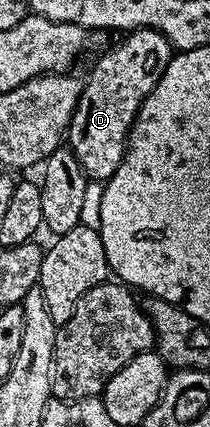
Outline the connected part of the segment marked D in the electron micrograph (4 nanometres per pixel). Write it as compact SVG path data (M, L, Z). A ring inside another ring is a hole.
M136 27L125 32L121 38L111 51L101 52L103 55L99 57L98 64L91 69L90 76L85 76L80 101L70 118L70 152L91 180L108 180L116 169L120 169L120 161L130 137L130 126L138 116L140 105L148 93L152 93L176 54L175 48L170 46L162 32L154 31L151 27Z

